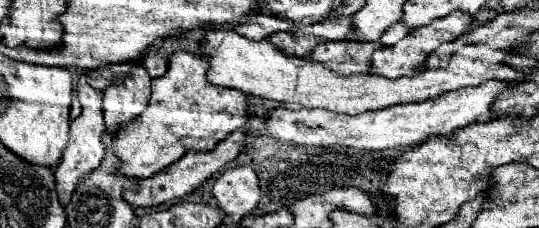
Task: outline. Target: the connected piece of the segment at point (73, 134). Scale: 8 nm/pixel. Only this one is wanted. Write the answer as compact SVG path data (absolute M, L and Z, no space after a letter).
M84 73L76 85L78 89L78 99L82 105L82 115L76 117L70 123L70 135L68 135L68 147L64 149L62 161L56 167L56 191L60 197L60 203L66 205L68 197L72 197L72 191L76 189L80 177L84 173L90 173L92 169L96 169L96 165L100 165L100 161L104 159L104 143L102 143L102 135L106 133L104 127L104 119L102 119L102 99L104 93L98 89L92 89L88 83L88 73Z

